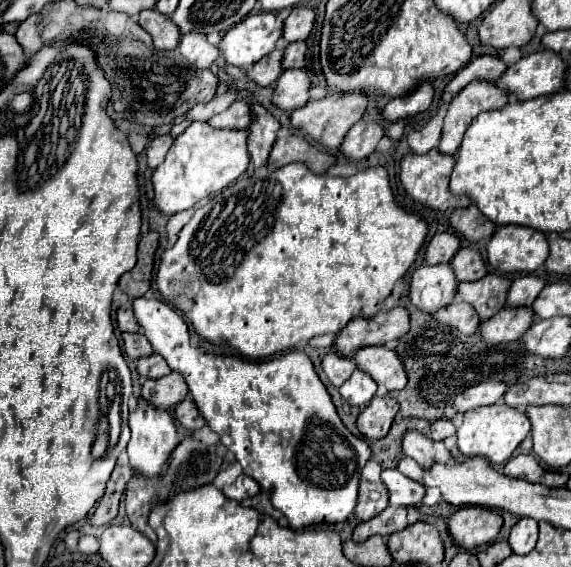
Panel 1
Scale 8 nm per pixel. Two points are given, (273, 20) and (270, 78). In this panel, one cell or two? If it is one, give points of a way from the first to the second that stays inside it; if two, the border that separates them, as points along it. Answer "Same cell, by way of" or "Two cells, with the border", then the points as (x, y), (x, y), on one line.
Two cells, with the border (246, 69), (276, 49)

